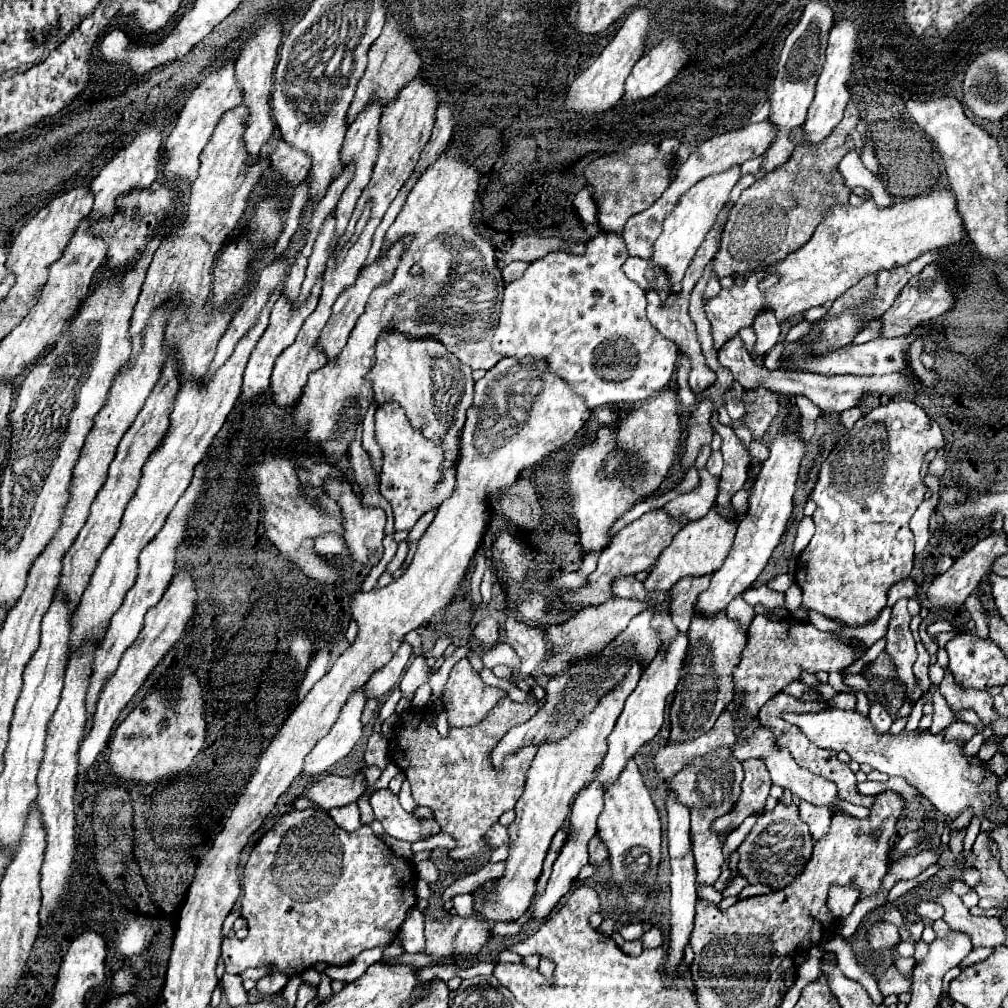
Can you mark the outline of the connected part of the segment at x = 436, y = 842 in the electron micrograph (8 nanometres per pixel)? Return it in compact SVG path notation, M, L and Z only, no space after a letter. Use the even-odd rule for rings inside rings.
M439 832L437 835L429 837L427 840L418 841L411 845L412 852L418 853L426 849L441 848L445 850L451 850L455 847L454 839L447 833Z

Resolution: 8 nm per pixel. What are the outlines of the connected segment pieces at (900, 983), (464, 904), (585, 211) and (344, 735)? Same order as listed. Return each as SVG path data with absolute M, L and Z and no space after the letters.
M890 965L888 971L884 973L884 977L878 981L878 987L880 987L880 993L884 993L884 995L888 995L888 993L900 995L900 993L912 989L912 981L906 979L906 977L902 977L898 973L898 969L894 965Z
M460 894L456 895L452 899L453 910L455 913L461 917L472 917L479 916L476 911L474 911L473 901L471 894Z
M581 189L573 199L573 205L584 223L597 223L597 206L594 202L593 195L590 189Z
M362 689L356 691L348 699L348 703L342 709L332 731L324 739L320 739L318 745L308 755L308 759L304 763L304 771L302 771L302 777L306 781L316 781L334 763L338 763L340 759L344 759L352 751L356 741L362 737L360 717L362 717L364 703L366 703L366 695Z

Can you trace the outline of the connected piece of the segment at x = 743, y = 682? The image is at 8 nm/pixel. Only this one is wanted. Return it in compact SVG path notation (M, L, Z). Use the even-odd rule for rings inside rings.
M756 615L748 629L748 643L742 653L740 665L734 669L734 695L744 691L744 707L740 717L750 721L760 707L780 693L792 681L800 681L802 671L812 675L824 671L844 671L858 659L858 647L854 641L840 641L832 633L818 631L812 623L804 623L794 617L784 617L780 621L768 619L768 615Z

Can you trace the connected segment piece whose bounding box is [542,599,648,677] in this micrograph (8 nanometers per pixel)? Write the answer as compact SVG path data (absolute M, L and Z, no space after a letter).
M610 599L606 603L606 607L586 607L586 609L578 611L570 621L550 627L546 631L546 639L552 643L552 655L548 657L548 663L544 663L542 673L548 677L554 677L554 675L562 673L568 663L574 663L576 659L580 659L584 655L602 651L620 631L624 631L628 621L644 609L648 609L648 605L640 603L636 599Z

